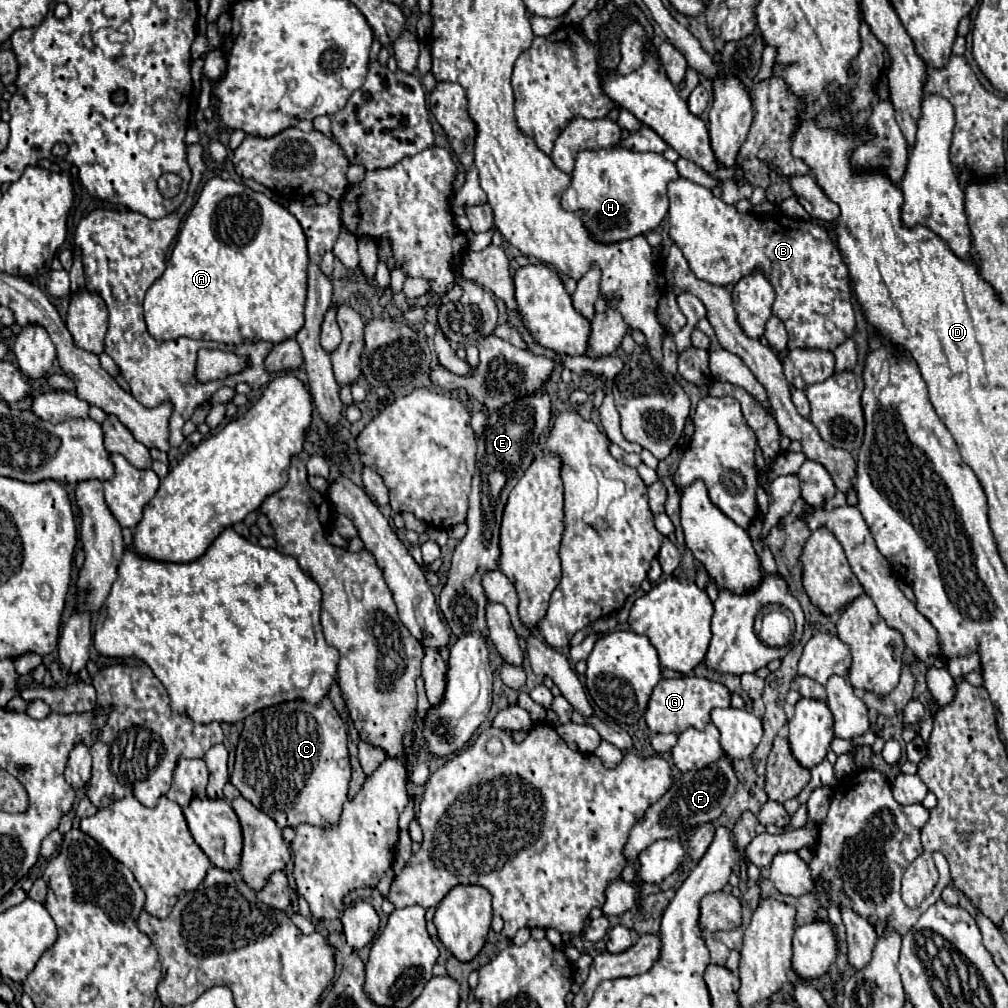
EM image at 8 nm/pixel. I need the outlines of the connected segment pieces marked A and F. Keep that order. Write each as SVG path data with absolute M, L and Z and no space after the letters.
M220 176L212 178L206 182L206 186L202 188L198 202L194 204L190 216L186 218L180 236L174 244L172 256L166 264L164 274L158 278L158 282L154 282L148 292L146 292L146 300L144 300L144 318L146 318L146 326L148 332L156 338L156 340L174 340L174 338L196 338L196 340L216 340L216 342L224 342L224 344L240 344L240 342L252 342L252 340L268 340L272 344L278 344L282 340L294 338L298 334L298 330L304 326L304 298L307 295L308 282L308 250L306 246L306 236L304 230L300 226L300 222L278 202L274 202L272 198L268 198L262 192L254 192L252 188L234 182L234 180L222 180Z
M722 756L718 764L712 764L712 766L704 768L704 770L682 774L682 778L676 780L672 784L672 788L656 804L652 804L646 810L644 818L632 826L628 842L624 846L626 868L622 870L622 880L624 882L632 882L634 880L634 876L636 876L634 872L636 870L634 870L632 862L652 842L662 840L662 838L676 838L676 834L680 830L688 828L688 826L698 826L698 824L704 824L704 822L714 822L718 816L722 816L726 804L730 802L730 798L734 794L734 788L736 788L736 776L734 776L732 764L730 764L730 760L726 756Z

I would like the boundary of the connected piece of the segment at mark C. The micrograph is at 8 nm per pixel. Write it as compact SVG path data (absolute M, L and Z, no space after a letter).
M328 698L318 706L308 702L284 702L248 716L236 748L236 764L230 782L246 800L268 814L278 828L296 828L304 822L320 828L336 826L336 822L340 822L340 810L348 800L350 762L346 750L346 728L332 702Z

